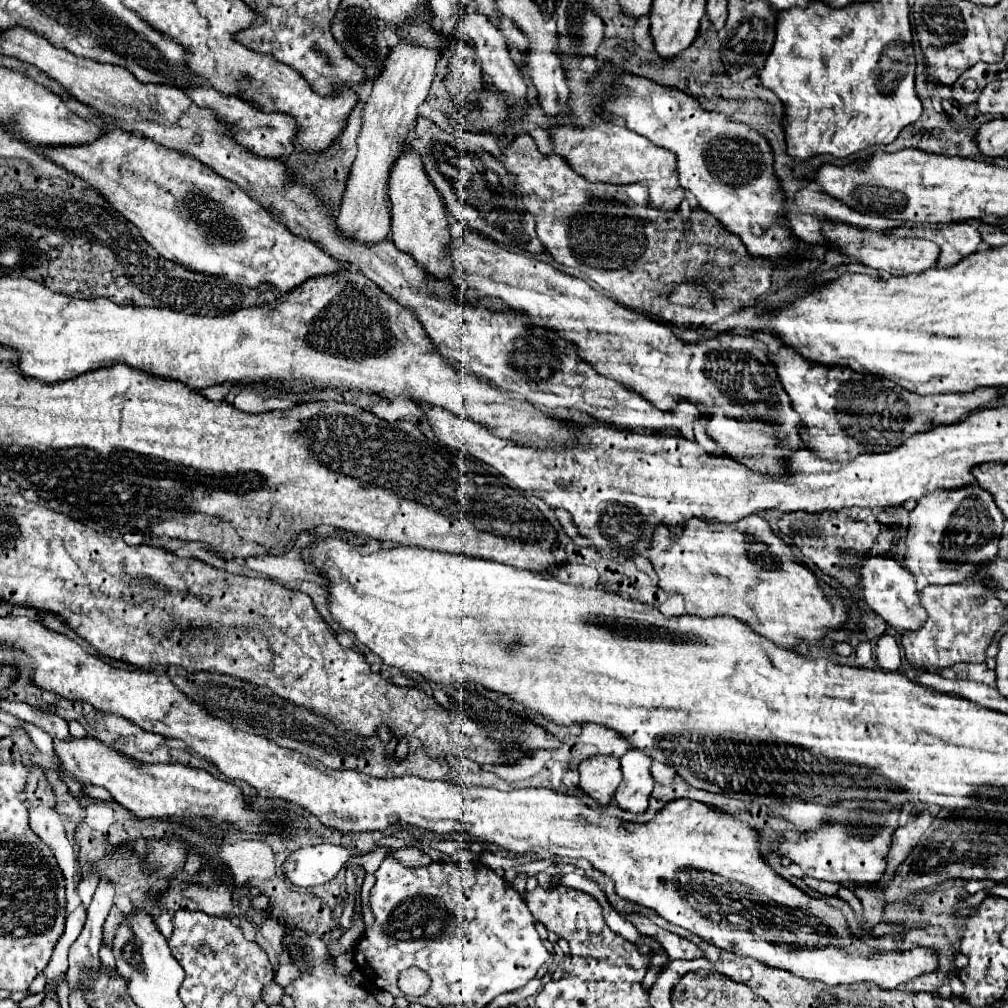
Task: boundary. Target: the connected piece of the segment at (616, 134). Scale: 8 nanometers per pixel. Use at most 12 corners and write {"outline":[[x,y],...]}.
{"outline":[[613,122],[555,128],[555,154],[591,182],[649,186],[679,210],[673,152]]}

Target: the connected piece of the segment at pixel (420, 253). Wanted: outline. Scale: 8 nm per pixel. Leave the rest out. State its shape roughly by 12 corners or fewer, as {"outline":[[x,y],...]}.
{"outline":[[409,146],[389,176],[391,234],[451,276],[445,204]]}

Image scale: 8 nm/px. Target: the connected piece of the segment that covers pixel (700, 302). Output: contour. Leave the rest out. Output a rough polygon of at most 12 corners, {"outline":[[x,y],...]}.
{"outline":[[695,282],[675,286],[673,304],[711,310],[711,292]]}

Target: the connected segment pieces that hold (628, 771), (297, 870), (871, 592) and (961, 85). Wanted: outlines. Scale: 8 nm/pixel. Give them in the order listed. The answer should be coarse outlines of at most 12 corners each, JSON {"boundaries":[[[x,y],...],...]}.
{"boundaries":[[[631,748],[621,758],[619,808],[647,810],[653,790],[651,758]],[[319,844],[293,852],[281,866],[297,888],[329,882],[360,853]],[[893,558],[857,568],[865,602],[897,632],[921,628],[927,610],[915,578]],[[967,70],[953,86],[953,100],[959,106],[977,102],[987,82],[969,82]]]}

